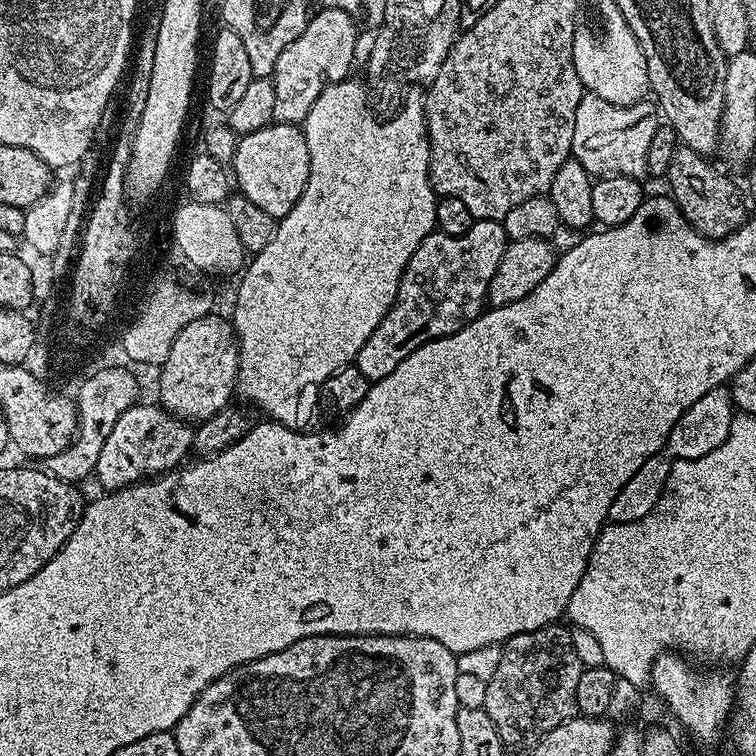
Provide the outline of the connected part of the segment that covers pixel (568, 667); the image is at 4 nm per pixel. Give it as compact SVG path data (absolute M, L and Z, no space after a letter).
M563 623L548 624L538 630L530 630L526 634L518 634L506 641L506 647L500 653L498 670L483 685L484 700L482 707L490 714L490 722L498 730L505 749L524 748L530 750L554 726L562 726L562 722L573 719L576 711L576 691L578 678L586 667L585 661L580 661L576 648L572 645L572 636L563 628Z

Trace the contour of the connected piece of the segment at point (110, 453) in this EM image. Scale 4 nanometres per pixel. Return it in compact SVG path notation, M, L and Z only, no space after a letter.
M134 403L130 410L126 410L126 414L122 414L122 418L118 418L118 422L114 422L114 430L110 430L110 435L102 445L94 480L101 484L101 489L116 492L119 488L139 484L141 480L163 476L189 459L193 431L189 421L172 416L159 403Z

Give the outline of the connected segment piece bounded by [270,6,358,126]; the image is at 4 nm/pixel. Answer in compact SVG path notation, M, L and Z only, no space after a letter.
M324 6L308 21L306 30L302 30L286 50L282 50L270 77L276 95L274 121L303 125L306 114L310 114L310 106L314 106L324 87L333 80L345 79L351 73L348 71L356 56L356 28L357 21L350 14Z

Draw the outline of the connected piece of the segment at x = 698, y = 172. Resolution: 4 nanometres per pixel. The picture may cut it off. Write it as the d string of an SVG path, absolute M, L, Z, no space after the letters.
M677 147L674 159L668 167L666 183L673 202L686 218L686 222L692 224L692 229L708 240L721 240L731 232L737 232L748 221L750 208L741 189L739 192L735 182L730 177L723 176L712 162L709 157L701 156L694 150Z

